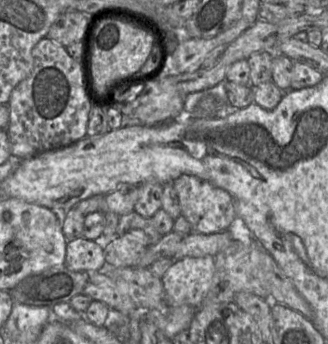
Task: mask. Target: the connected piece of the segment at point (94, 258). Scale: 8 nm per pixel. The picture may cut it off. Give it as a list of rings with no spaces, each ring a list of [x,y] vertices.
[[[84,237],[68,241],[65,266],[72,271],[100,271],[107,268],[103,243]]]

